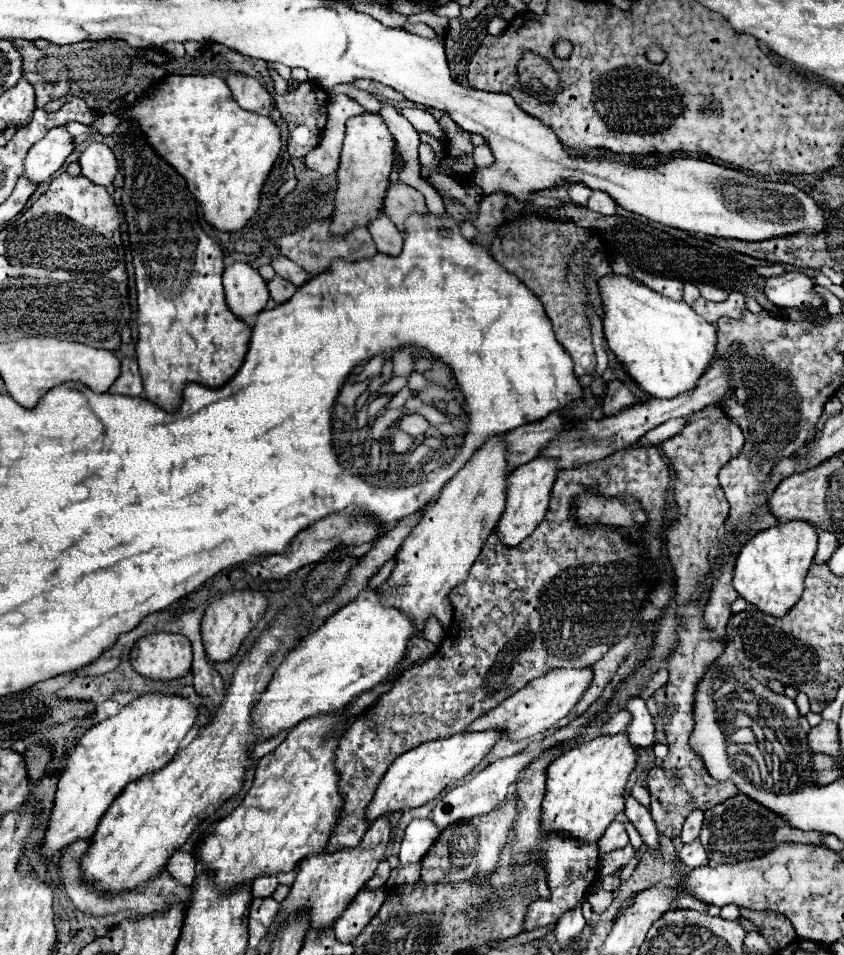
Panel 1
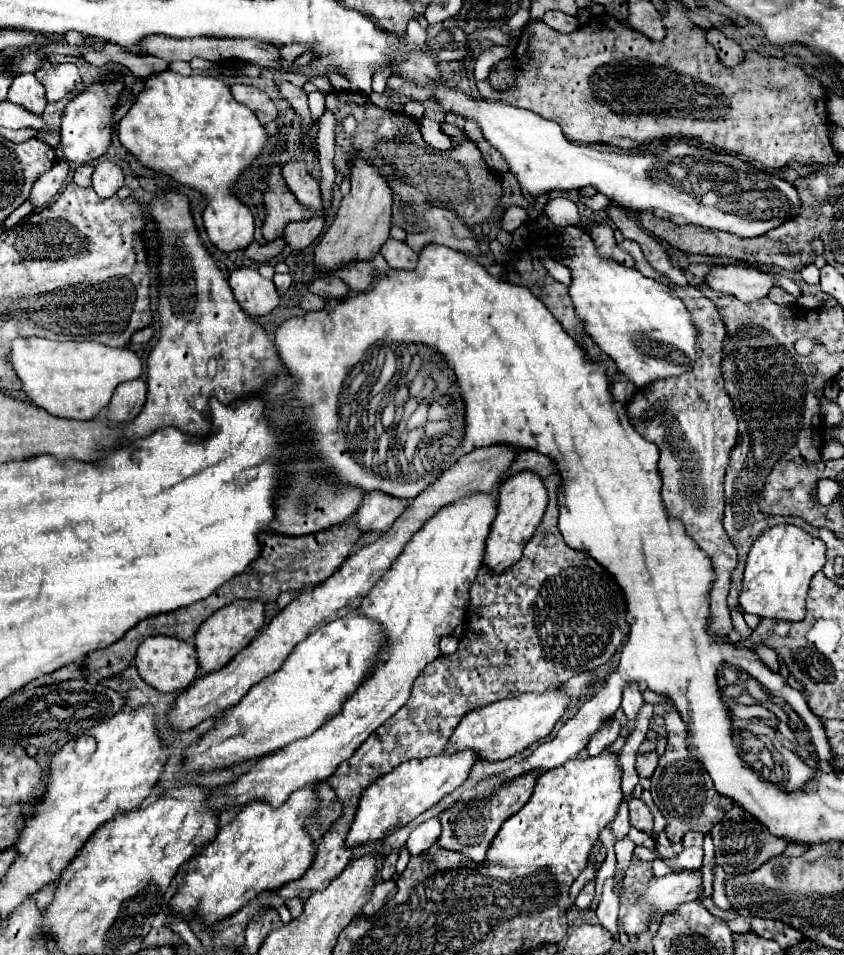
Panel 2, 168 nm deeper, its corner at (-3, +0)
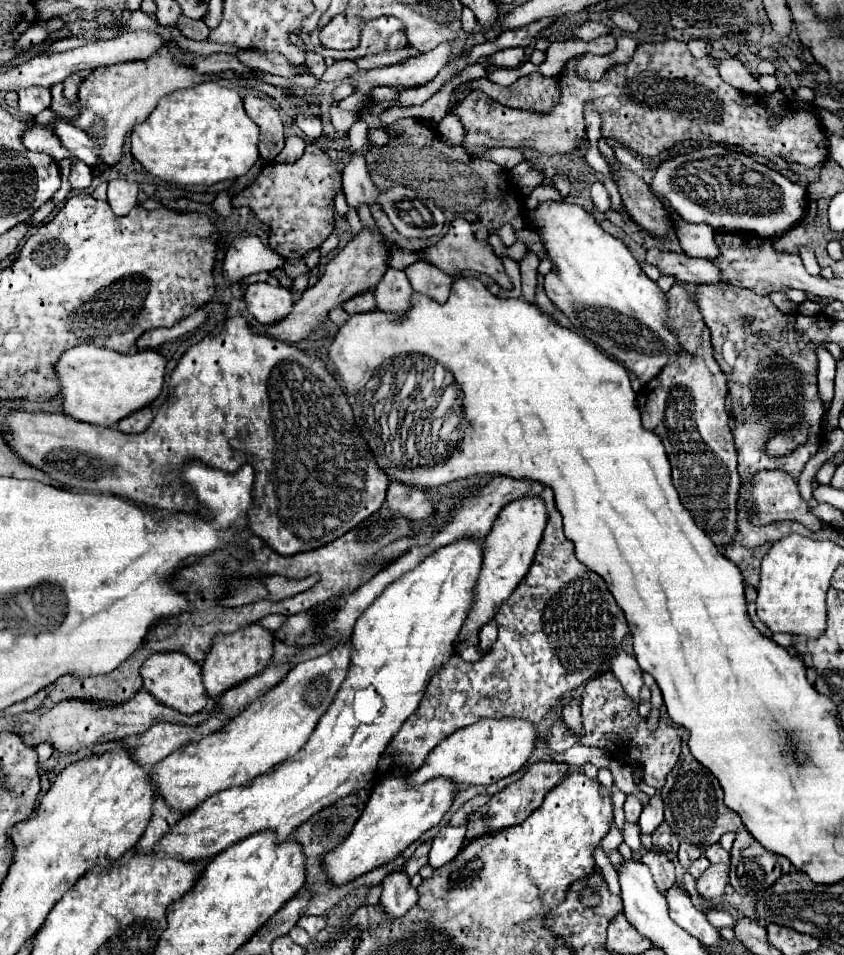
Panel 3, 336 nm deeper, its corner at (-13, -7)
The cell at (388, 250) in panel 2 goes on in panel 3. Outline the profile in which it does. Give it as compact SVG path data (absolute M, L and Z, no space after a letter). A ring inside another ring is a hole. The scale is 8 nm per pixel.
M416 261L416 263L408 265L404 269L404 273L408 275L414 291L424 293L424 295L436 299L438 303L444 303L448 299L452 277L448 273L440 271L438 267L430 265L426 261Z

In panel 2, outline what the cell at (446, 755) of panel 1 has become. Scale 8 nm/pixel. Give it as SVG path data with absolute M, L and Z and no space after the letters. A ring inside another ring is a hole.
M470 750L456 752L452 756L430 756L426 760L412 760L400 764L394 772L378 778L366 792L360 796L360 804L354 816L354 824L350 826L350 836L346 836L346 846L356 848L368 842L382 840L388 832L406 826L410 820L438 804L444 796L454 792L466 778L470 768L474 766L476 756Z

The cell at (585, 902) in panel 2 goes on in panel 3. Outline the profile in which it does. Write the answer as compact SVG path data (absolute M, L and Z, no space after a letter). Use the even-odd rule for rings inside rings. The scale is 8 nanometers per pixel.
M612 823L610 831L608 831L608 835L602 839L600 847L604 849L604 853L610 853L612 849L618 849L618 847L620 847L620 843L622 843L622 835L620 835L620 831L616 829L616 825Z

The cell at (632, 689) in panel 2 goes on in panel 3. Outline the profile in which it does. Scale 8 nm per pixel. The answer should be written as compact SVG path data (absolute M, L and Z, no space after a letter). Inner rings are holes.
M618 653L612 661L612 673L622 683L628 697L632 697L632 703L638 705L642 701L640 699L640 689L642 689L644 681L642 681L642 669L638 667L636 659L628 653Z

